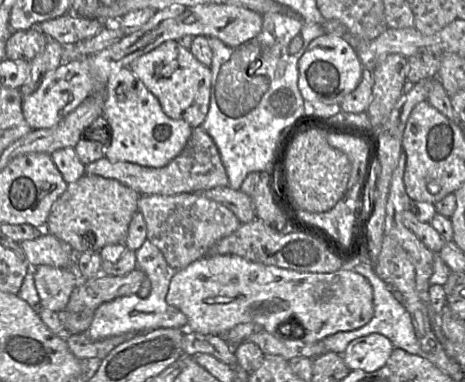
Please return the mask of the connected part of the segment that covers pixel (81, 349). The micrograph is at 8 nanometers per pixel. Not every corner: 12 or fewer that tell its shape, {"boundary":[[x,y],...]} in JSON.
{"boundary":[[87,333],[67,336],[69,350],[80,361],[103,360],[137,334],[92,340]]}

